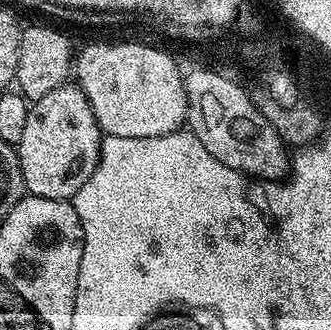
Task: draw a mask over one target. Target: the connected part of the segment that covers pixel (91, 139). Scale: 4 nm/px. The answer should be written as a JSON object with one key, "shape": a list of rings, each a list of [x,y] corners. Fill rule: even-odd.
{"shape":[[[63,85],[52,89],[52,93],[44,93],[44,97],[30,103],[28,121],[16,135],[23,188],[36,197],[73,200],[80,185],[96,169],[103,138],[92,105],[88,105],[81,87]]]}

